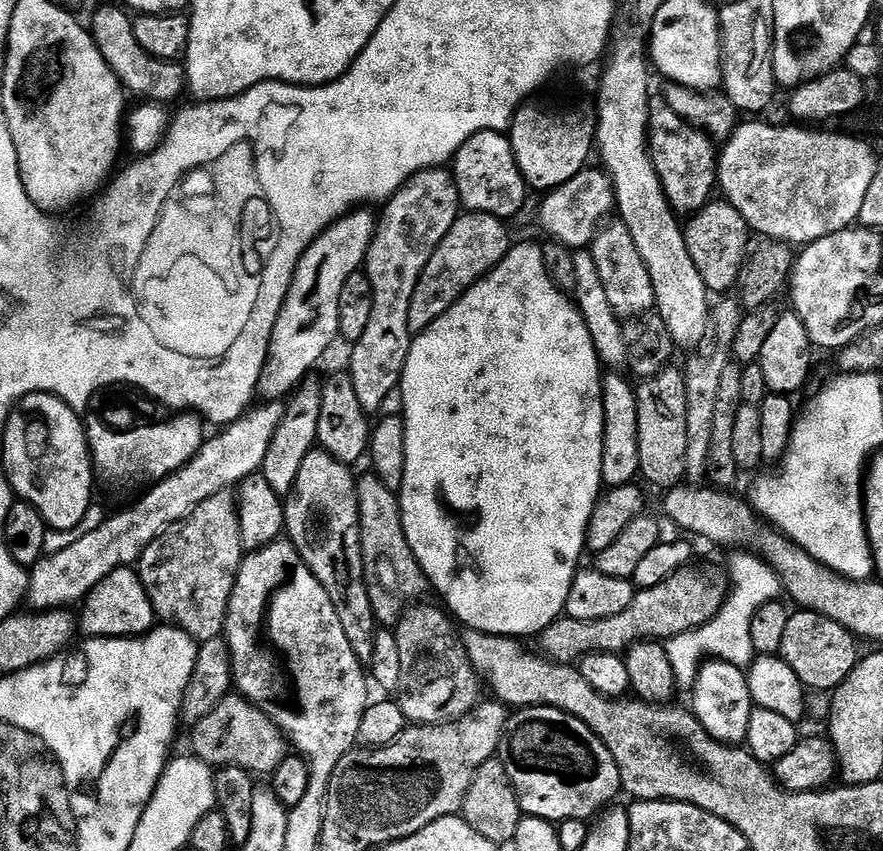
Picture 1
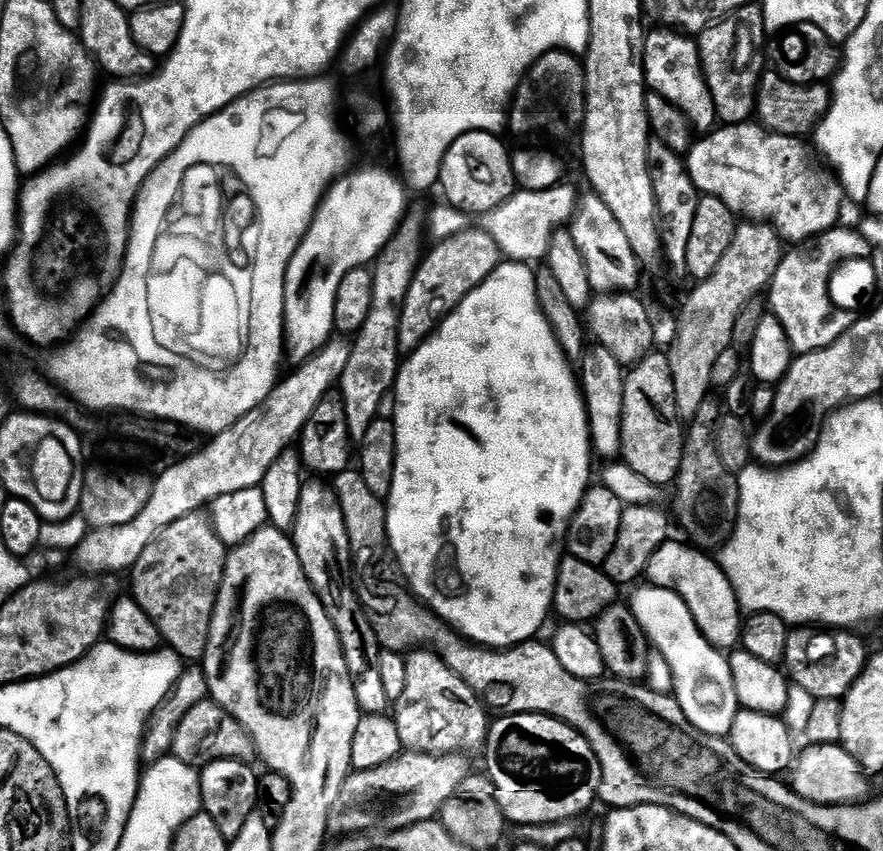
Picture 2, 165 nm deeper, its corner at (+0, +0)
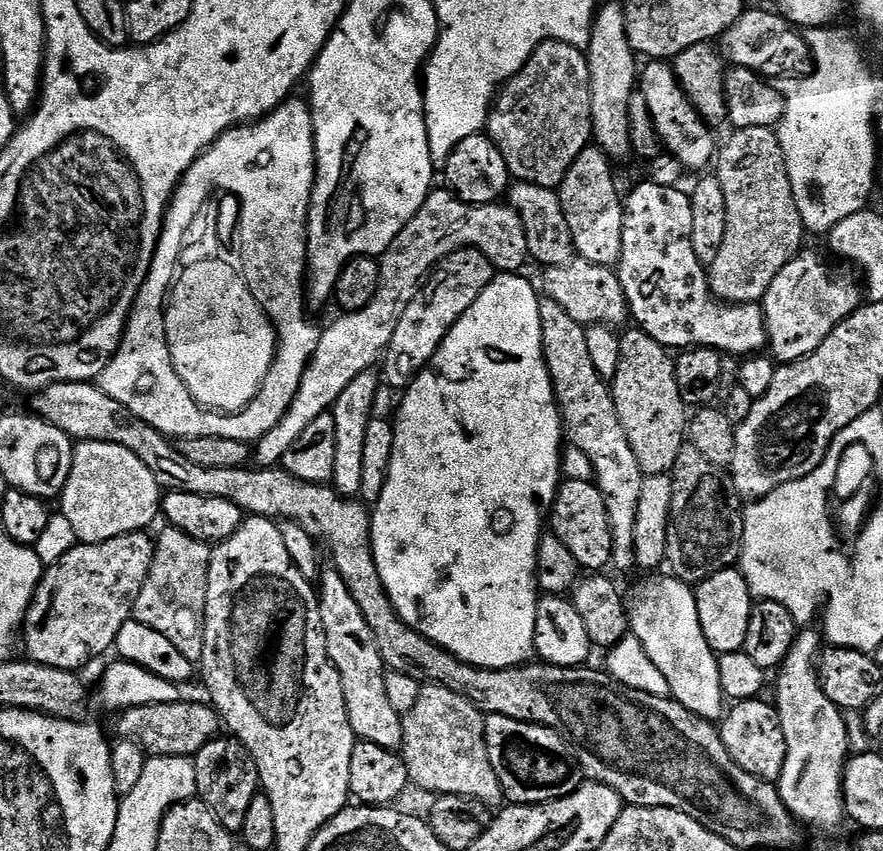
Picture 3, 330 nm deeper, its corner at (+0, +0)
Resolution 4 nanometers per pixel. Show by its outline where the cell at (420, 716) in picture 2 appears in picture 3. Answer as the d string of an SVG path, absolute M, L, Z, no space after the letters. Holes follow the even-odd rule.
M424 684L418 706L403 717L402 755L409 781L431 794L465 796L489 806L499 805L505 799L504 788L498 782L498 774L494 774L494 766L490 766L484 717L485 713L478 711L466 698L454 694L454 690Z

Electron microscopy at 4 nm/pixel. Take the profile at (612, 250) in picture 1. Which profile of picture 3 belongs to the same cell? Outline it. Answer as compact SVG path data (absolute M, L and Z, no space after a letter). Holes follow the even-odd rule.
M589 146L570 166L558 189L566 222L574 238L577 257L585 264L612 268L619 265L622 254L622 230L625 205L622 192L616 189L616 176L612 173L613 161L599 147Z

